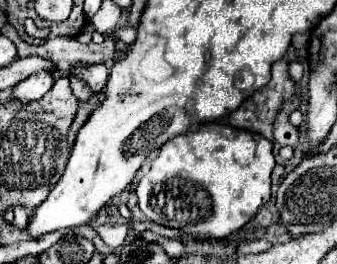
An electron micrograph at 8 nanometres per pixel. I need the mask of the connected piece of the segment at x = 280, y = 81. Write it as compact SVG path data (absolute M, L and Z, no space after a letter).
M279 59L277 63L273 63L271 73L273 73L271 81L263 89L255 91L229 117L229 123L233 127L261 133L269 141L273 141L271 127L273 127L275 115L277 115L281 103L293 95L293 87L295 87L295 83L289 79L285 59Z

